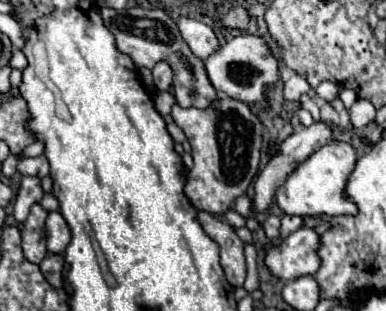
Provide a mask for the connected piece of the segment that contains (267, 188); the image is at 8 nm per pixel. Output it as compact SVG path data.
M313 123L311 127L305 127L305 129L297 129L293 135L289 135L281 145L279 145L279 151L269 159L269 163L265 165L265 169L257 175L255 179L255 197L253 197L253 211L257 213L263 213L267 211L267 207L273 203L273 195L275 191L287 181L287 177L295 171L295 167L299 167L303 161L307 161L317 149L321 149L331 137L331 125L327 123Z

